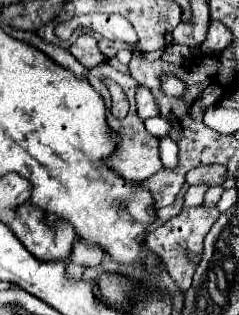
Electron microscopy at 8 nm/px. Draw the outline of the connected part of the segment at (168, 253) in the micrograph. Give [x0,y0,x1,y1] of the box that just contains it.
[146,207,220,291]

